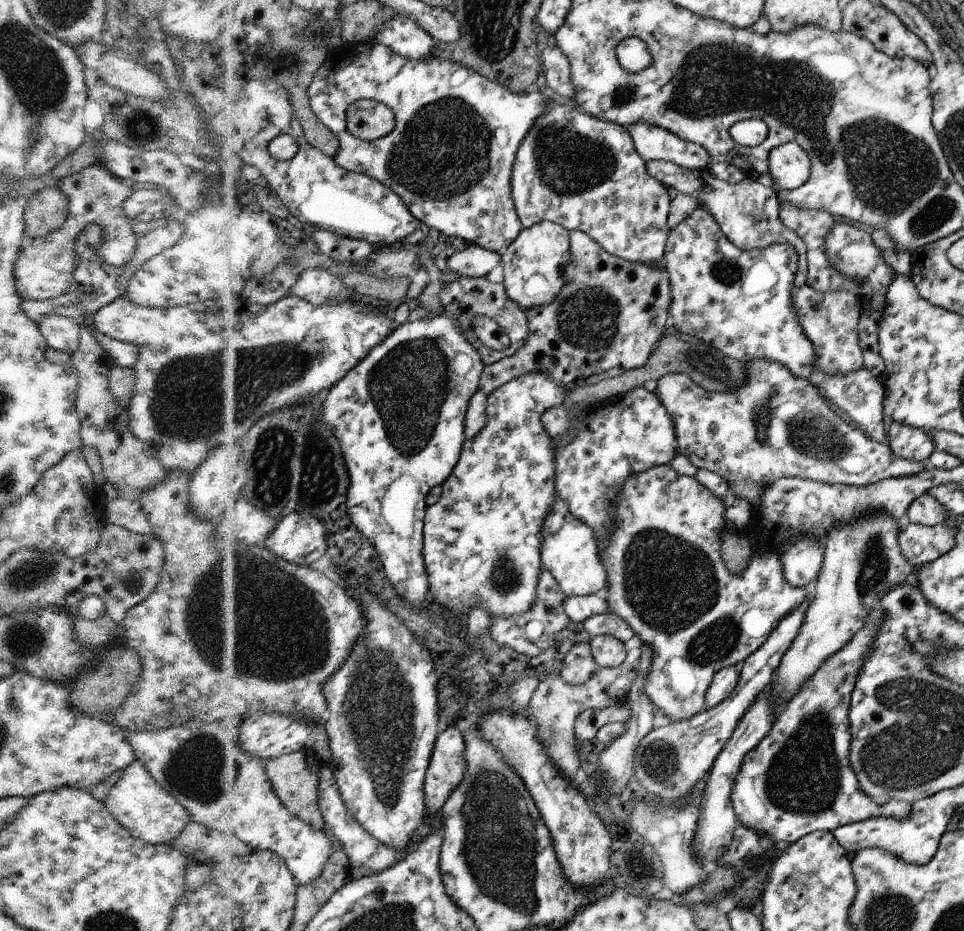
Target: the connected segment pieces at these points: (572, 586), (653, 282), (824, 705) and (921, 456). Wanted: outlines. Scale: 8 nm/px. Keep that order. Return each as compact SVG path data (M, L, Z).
M556 494L556 500L552 504L552 512L544 518L544 525L542 526L542 548L540 548L540 556L544 568L552 573L552 576L559 581L560 588L564 593L570 596L584 596L603 594L607 587L607 572L598 558L597 542L593 534L592 528L586 526L580 518L576 518L570 510L568 504Z
M581 230L570 231L571 254L564 266L564 288L548 306L526 311L528 338L524 346L511 357L505 357L491 365L485 365L480 374L479 389L488 396L503 384L512 382L531 372L544 372L564 390L597 383L623 375L624 372L643 367L651 358L654 344L663 336L669 324L668 308L671 307L671 281L666 268L650 268L646 264L634 264L609 253L601 244Z
M877 606L867 616L866 624L854 635L848 644L824 662L820 670L793 696L785 707L781 707L768 734L746 756L732 788L732 804L738 822L768 834L779 845L790 845L812 832L831 834L849 824L864 822L870 818L896 818L904 820L910 816L912 806L909 802L888 800L884 806L876 804L871 796L860 790L859 777L851 767L851 695L858 683L860 668L864 658L872 652L876 644L876 634L884 620L884 612Z
M893 421L888 428L888 444L896 458L928 463L932 451L935 450L935 444L927 432Z

